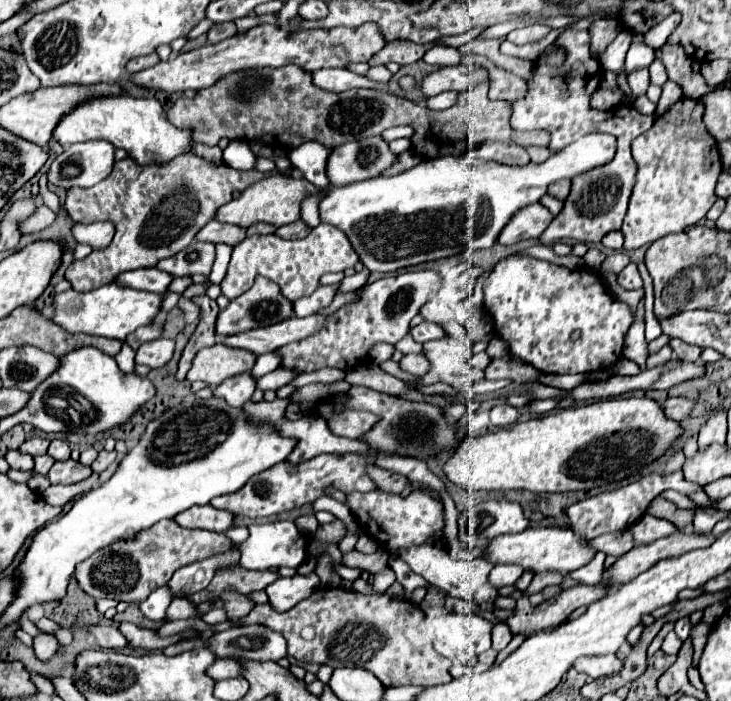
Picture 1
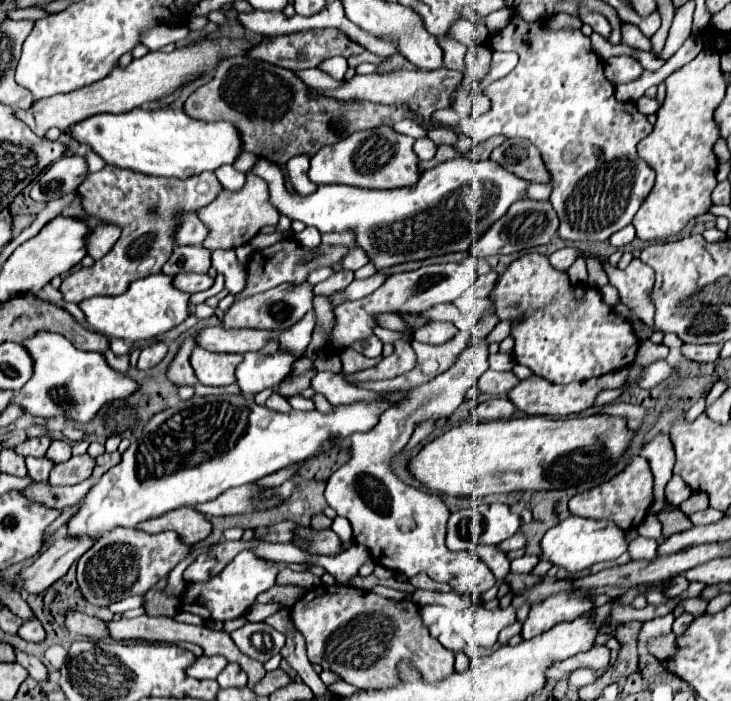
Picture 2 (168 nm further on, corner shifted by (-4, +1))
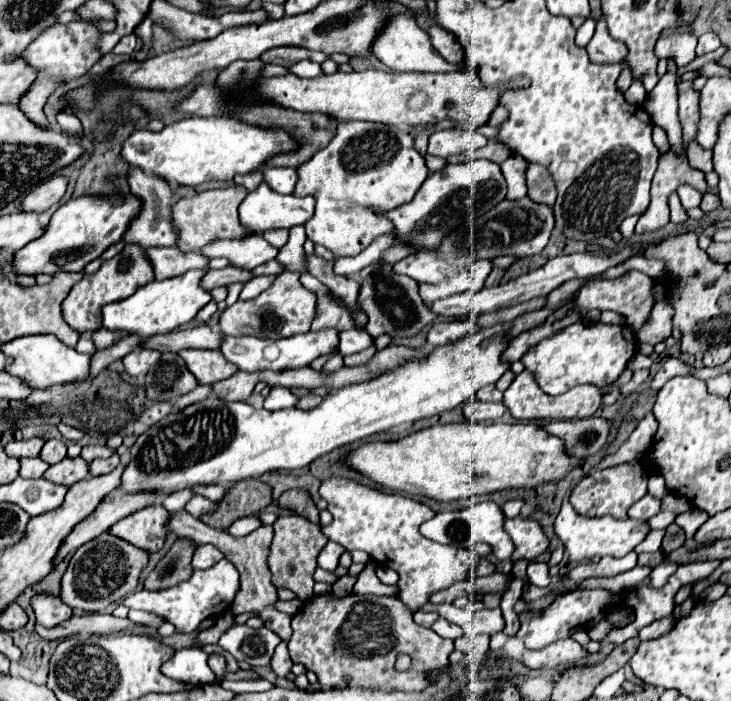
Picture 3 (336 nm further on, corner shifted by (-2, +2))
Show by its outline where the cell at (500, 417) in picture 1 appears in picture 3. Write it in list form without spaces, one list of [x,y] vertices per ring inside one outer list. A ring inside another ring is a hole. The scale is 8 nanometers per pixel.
[[[473,400],[473,402],[467,402],[463,406],[463,414],[469,422],[491,422],[491,420],[497,420],[503,416],[507,408],[499,402],[499,404],[493,404],[493,402],[479,402],[479,400]]]

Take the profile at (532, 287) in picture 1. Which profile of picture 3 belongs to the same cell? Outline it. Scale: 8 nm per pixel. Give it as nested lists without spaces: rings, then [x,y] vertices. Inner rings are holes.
[[[577,322],[557,336],[539,342],[539,346],[529,350],[521,362],[537,376],[537,384],[549,396],[559,396],[579,384],[601,388],[601,394],[605,396],[611,392],[611,386],[635,356],[635,348],[635,336],[627,326],[611,326],[601,322],[585,326],[583,322]]]

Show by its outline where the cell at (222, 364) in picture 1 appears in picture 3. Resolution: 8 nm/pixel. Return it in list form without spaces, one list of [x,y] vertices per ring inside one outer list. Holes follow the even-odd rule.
[[[185,350],[179,352],[185,360],[191,374],[199,380],[199,384],[213,384],[217,380],[225,380],[233,376],[239,368],[223,360],[219,350]]]

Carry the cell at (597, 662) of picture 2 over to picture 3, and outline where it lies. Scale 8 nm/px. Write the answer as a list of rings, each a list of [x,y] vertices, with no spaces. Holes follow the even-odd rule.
[[[559,640],[557,644],[549,644],[541,650],[525,650],[521,662],[527,668],[557,668],[565,664],[581,664],[585,662],[587,652],[575,640]]]

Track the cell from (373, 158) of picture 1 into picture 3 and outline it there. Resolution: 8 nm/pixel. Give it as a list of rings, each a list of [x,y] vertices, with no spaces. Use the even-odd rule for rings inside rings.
[[[345,122],[337,126],[337,134],[333,140],[315,152],[311,160],[303,162],[297,168],[299,180],[293,190],[293,196],[313,196],[315,198],[315,214],[305,222],[307,238],[315,244],[325,246],[333,252],[335,258],[357,256],[363,248],[367,248],[377,236],[393,230],[393,222],[385,218],[385,212],[407,204],[417,194],[417,188],[427,178],[425,160],[415,152],[413,138],[407,130],[393,128],[387,124],[369,124],[369,122]]]

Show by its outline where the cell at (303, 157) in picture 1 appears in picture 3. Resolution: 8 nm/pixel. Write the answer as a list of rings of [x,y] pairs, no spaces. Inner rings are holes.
[[[263,168],[263,182],[279,194],[291,194],[297,184],[297,170],[295,168]]]

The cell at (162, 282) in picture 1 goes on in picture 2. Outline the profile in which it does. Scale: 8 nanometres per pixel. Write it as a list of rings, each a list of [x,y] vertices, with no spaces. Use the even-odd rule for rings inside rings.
[[[179,273],[173,277],[173,287],[185,293],[195,293],[195,291],[205,291],[213,285],[213,279],[209,275],[199,275],[199,273]]]

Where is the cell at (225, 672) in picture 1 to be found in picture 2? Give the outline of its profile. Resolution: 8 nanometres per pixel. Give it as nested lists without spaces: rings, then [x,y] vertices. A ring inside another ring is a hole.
[[[197,657],[195,665],[187,669],[187,675],[195,679],[217,679],[217,675],[227,667],[225,657]]]

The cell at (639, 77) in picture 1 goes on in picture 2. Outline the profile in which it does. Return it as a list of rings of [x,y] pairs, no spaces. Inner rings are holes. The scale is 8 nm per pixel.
[[[619,55],[619,57],[611,57],[611,59],[605,61],[605,77],[613,85],[631,83],[631,81],[639,79],[643,71],[645,69],[641,67],[641,63],[635,57],[629,57],[629,55]]]

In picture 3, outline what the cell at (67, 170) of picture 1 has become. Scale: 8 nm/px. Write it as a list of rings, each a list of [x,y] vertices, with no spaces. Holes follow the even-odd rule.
[[[63,176],[49,178],[47,182],[37,186],[23,198],[21,212],[43,212],[51,208],[65,194],[65,188],[67,188],[67,180]]]

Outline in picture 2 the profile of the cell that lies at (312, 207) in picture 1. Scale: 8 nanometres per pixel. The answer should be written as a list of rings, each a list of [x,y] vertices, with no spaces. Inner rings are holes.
[[[307,227],[305,231],[297,233],[295,239],[297,239],[299,243],[303,243],[305,247],[317,247],[317,245],[321,243],[321,233],[319,233],[315,227]]]

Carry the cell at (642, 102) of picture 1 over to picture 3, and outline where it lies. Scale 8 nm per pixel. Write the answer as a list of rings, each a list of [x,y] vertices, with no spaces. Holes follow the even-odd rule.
[[[653,126],[652,139],[653,142],[655,142],[655,146],[659,148],[659,152],[661,152],[661,154],[665,154],[665,152],[667,152],[667,148],[669,148],[669,142],[667,142],[667,134],[665,134],[659,126]]]

